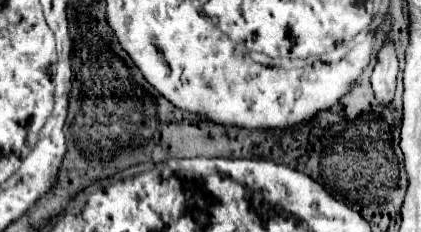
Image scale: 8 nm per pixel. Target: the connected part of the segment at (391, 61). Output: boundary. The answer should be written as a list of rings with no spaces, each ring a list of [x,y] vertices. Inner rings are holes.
[[[386,44],[378,54],[378,64],[372,72],[372,90],[374,98],[388,106],[394,100],[396,90],[396,74],[398,74],[398,60],[392,44]]]

